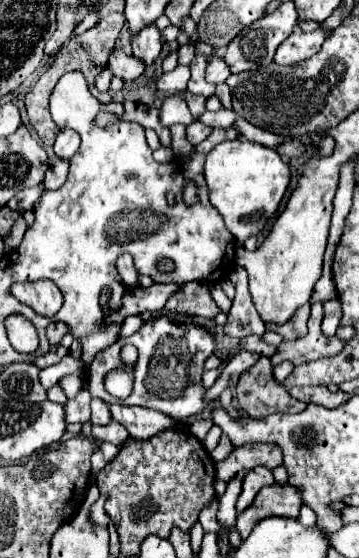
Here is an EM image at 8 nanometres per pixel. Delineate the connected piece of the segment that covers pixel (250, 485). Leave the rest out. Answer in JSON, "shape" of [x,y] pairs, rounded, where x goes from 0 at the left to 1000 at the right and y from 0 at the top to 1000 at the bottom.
{"shape":[[[708,839],[696,842],[685,853],[680,853],[680,867],[674,867],[674,885],[663,889],[663,900],[657,900],[657,914],[674,918],[685,914],[685,907],[702,903],[702,896],[713,892],[713,885],[724,882],[724,875],[735,871],[758,871],[763,867],[763,853],[747,839]]]}

